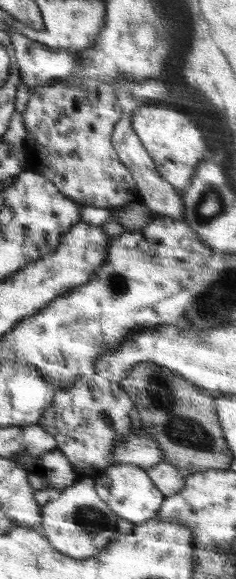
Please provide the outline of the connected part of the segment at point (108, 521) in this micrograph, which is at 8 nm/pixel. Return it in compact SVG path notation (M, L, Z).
M81 477L76 483L63 489L56 499L42 506L42 525L39 530L47 536L56 551L72 559L88 559L102 551L118 533L119 517L99 498L95 490L95 478Z

